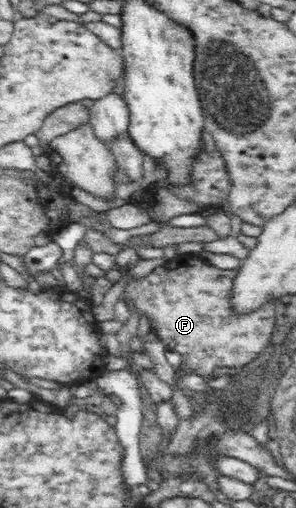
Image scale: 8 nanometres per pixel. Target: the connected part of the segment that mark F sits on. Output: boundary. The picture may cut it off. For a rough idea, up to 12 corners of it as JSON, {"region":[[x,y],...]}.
{"region":[[210,264],[131,279],[155,336],[206,380],[255,360],[277,301],[231,309],[235,270]]}

